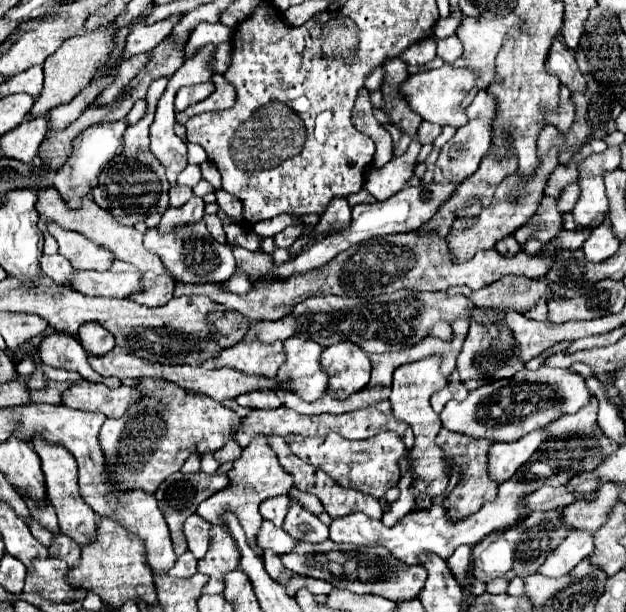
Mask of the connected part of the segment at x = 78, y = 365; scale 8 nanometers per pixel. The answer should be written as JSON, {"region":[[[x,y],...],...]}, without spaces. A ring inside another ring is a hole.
{"region":[[[51,332],[47,334],[39,348],[37,348],[37,358],[43,364],[49,364],[53,368],[63,368],[63,370],[75,370],[89,382],[101,382],[109,388],[117,388],[122,385],[120,379],[116,377],[104,378],[99,376],[87,362],[87,354],[77,340],[77,336],[71,334],[61,334],[61,332]]]}

